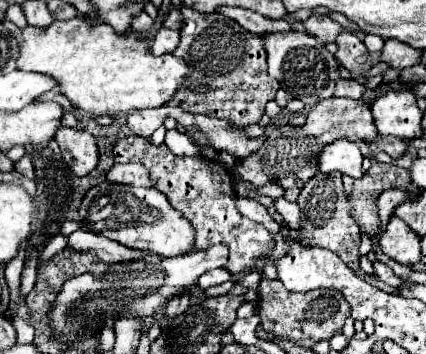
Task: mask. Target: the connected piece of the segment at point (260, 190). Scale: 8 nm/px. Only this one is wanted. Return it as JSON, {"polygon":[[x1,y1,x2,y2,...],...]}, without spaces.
{"polygon":[[266,184,266,186,262,187,252,187,258,194,270,196,272,200,278,200,278,198,282,198,284,196,284,192,280,190,280,186,276,186,276,184]]}

